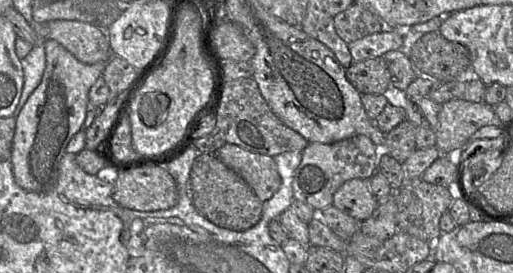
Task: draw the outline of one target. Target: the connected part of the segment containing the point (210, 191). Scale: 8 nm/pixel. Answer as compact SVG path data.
M200 153L190 172L191 199L197 211L215 225L244 231L256 225L262 214L262 203L248 184L215 154Z

